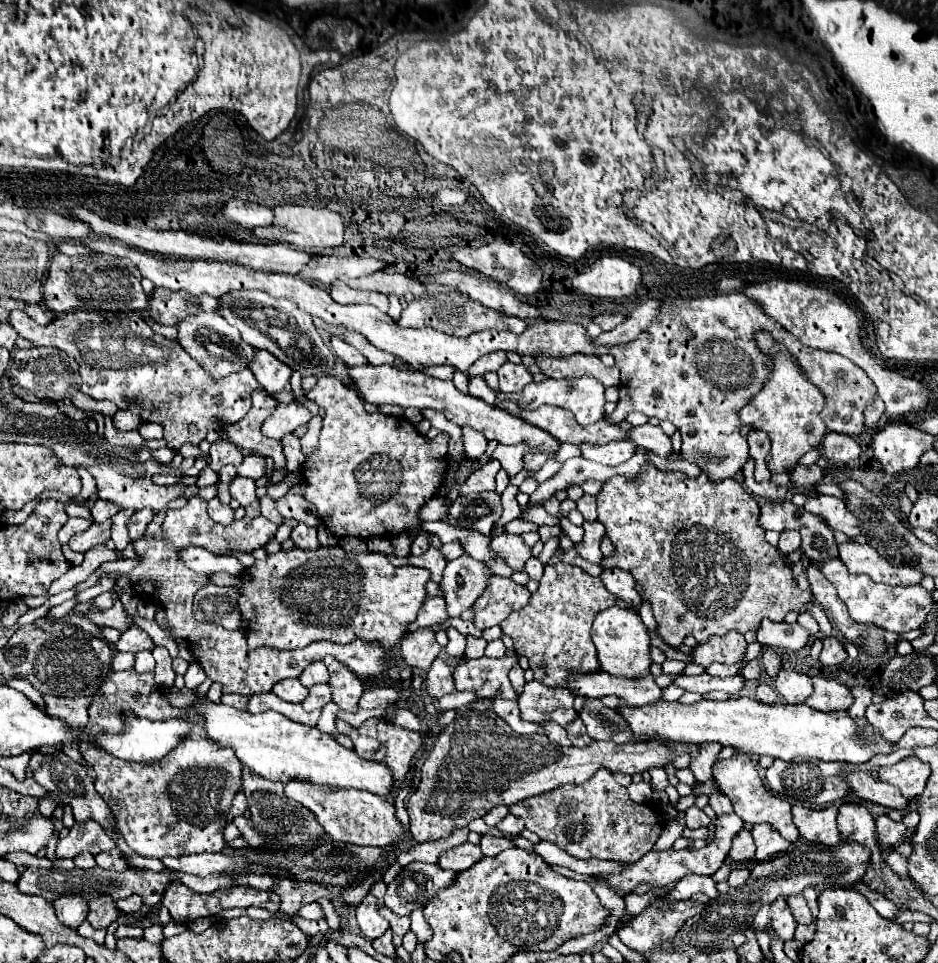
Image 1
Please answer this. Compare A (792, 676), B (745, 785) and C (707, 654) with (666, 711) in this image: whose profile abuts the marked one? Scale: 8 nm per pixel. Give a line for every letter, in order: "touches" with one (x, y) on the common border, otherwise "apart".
A: touches (793, 703)
B: touches (744, 754)
C: apart

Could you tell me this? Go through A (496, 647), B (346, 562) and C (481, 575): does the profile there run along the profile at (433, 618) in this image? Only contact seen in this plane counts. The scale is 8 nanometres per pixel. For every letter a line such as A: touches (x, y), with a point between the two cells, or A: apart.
A: apart
B: touches (419, 612)
C: touches (446, 606)

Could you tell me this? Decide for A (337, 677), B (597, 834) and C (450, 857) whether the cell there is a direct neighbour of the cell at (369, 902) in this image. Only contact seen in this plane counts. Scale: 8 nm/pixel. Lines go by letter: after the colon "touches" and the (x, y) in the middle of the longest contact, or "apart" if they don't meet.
A: apart
B: apart
C: apart

